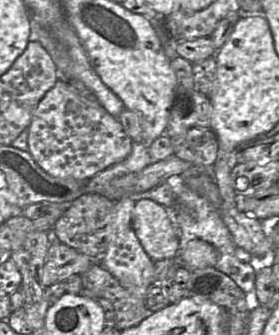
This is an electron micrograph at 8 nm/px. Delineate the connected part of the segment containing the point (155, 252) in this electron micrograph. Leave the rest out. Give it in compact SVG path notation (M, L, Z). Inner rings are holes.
M140 199L135 202L131 222L142 248L154 262L177 257L179 230L165 207L151 199Z

